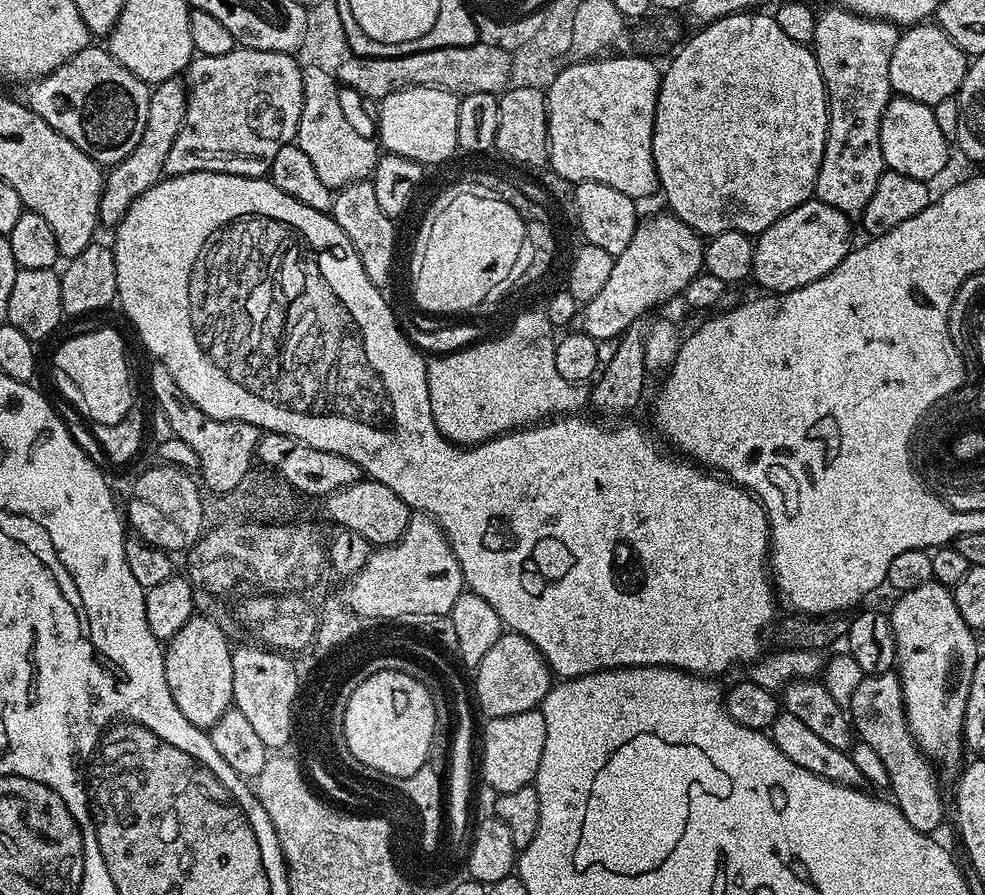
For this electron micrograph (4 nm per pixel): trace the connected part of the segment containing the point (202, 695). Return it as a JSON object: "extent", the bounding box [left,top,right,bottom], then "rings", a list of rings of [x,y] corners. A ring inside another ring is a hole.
{"extent":[164,614,234,730],"rings":[[[193,614],[186,622],[186,626],[182,626],[182,630],[178,630],[178,634],[174,634],[174,638],[167,641],[164,648],[166,686],[170,686],[170,694],[174,694],[174,703],[178,705],[178,710],[182,710],[182,714],[186,714],[186,718],[190,722],[194,722],[194,726],[205,730],[211,730],[214,722],[218,722],[218,718],[222,718],[222,714],[226,714],[226,710],[233,707],[232,654],[234,648],[233,645],[228,645],[228,636],[223,632],[225,629],[215,619],[213,620],[208,616]]]}

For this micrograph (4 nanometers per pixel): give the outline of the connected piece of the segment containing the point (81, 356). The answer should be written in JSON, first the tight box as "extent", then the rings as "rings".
{"extent":[52,328,134,424],"rings":[[[96,328],[93,332],[80,332],[62,341],[52,360],[57,370],[76,387],[92,424],[118,422],[126,418],[126,414],[134,407],[128,352],[124,349],[123,338],[114,329]]]}

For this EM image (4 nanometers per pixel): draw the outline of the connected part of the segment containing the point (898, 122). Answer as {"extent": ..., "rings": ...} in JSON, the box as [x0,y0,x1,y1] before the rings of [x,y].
{"extent":[880,95,950,182],"rings":[[[893,95],[880,119],[880,141],[885,169],[889,172],[906,174],[906,178],[932,182],[932,179],[948,164],[950,140],[938,127],[938,121],[934,119],[930,104]]]}

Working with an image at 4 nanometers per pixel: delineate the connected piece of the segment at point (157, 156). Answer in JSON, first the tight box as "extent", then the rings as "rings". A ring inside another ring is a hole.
{"extent":[100,78,188,229],"rings":[[[180,78],[164,80],[151,89],[146,110],[146,130],[142,130],[142,142],[122,158],[122,162],[111,165],[110,171],[104,177],[104,189],[100,195],[100,224],[115,229],[122,222],[126,210],[150,186],[164,179],[164,163],[166,154],[170,154],[170,146],[174,146],[174,138],[178,138],[178,130],[182,130],[182,122],[186,118],[186,102],[188,90],[185,81]]]}

